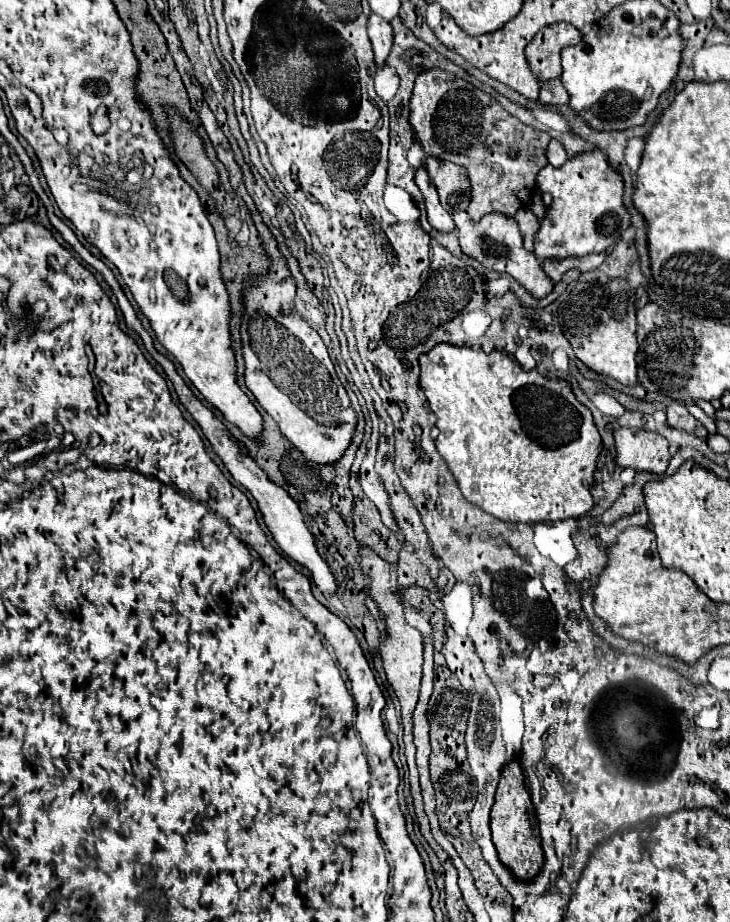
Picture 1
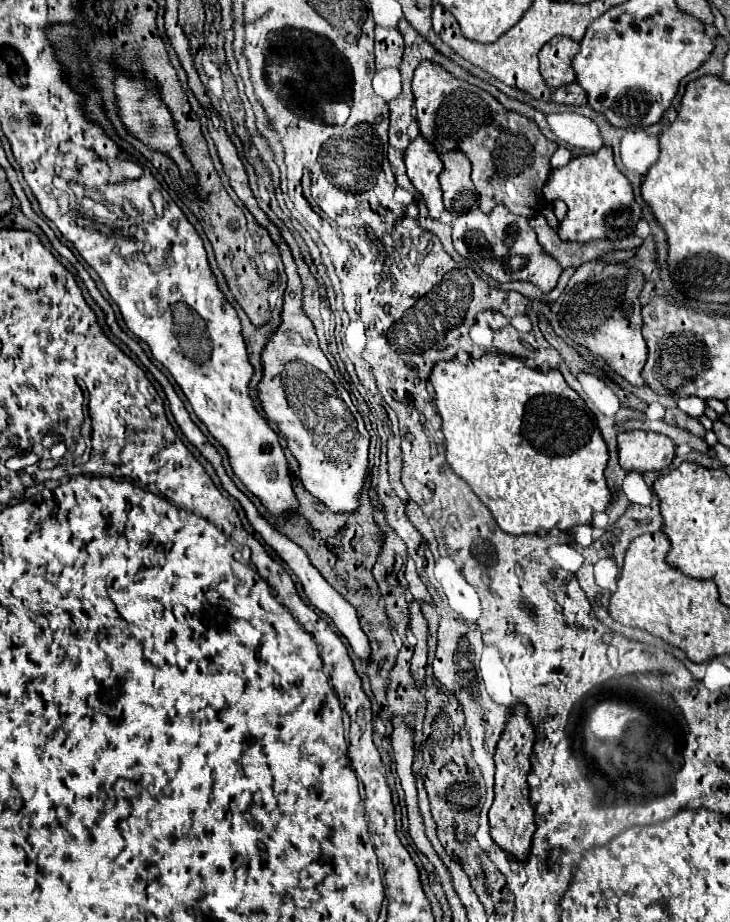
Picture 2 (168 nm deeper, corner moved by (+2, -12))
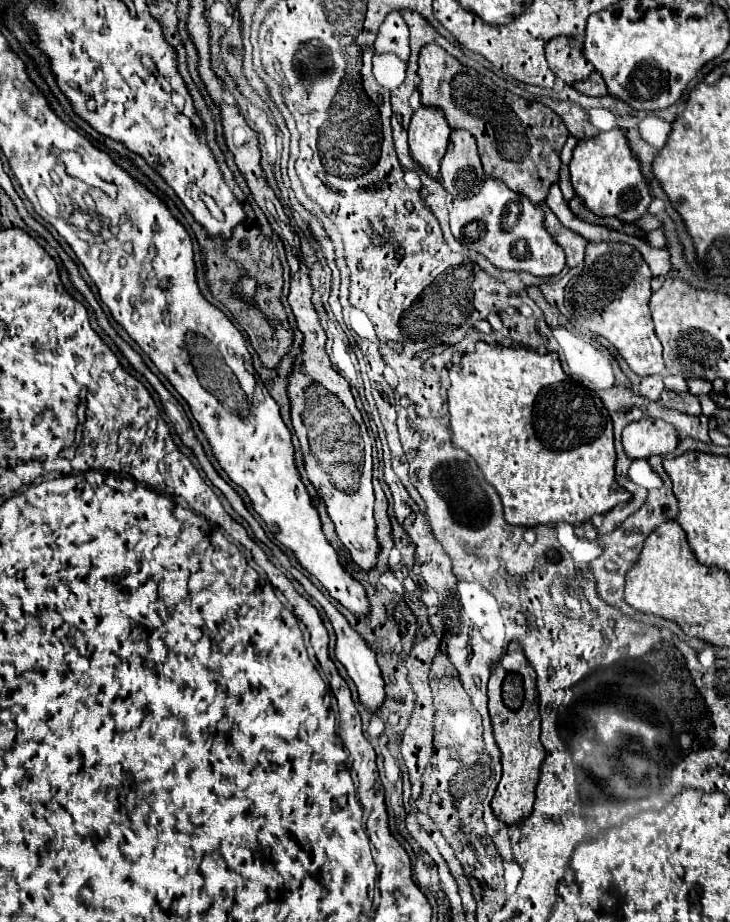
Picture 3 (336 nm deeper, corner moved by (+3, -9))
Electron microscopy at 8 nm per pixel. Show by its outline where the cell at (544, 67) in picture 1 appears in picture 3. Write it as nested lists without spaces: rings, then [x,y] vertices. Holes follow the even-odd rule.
[[[553,37],[545,47],[551,71],[567,85],[585,81],[593,73],[593,65],[583,57],[583,43],[573,37]]]

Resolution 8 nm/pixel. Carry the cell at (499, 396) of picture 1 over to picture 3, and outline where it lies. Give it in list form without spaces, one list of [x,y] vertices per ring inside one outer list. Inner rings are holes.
[[[483,341],[477,343],[475,353],[465,353],[461,357],[461,361],[457,365],[453,365],[449,369],[449,391],[447,391],[447,403],[449,403],[449,415],[451,415],[451,429],[453,429],[453,445],[465,449],[467,453],[471,453],[471,457],[475,457],[475,461],[479,461],[479,469],[483,469],[483,475],[487,477],[487,481],[491,481],[491,485],[495,485],[497,493],[501,495],[503,507],[505,507],[505,517],[507,523],[515,523],[515,525],[523,525],[523,527],[535,527],[535,525],[557,525],[561,521],[577,525],[577,523],[587,523],[591,521],[593,515],[601,515],[611,511],[615,505],[619,503],[627,503],[633,499],[633,495],[629,491],[625,491],[617,479],[615,479],[615,447],[613,447],[613,423],[609,417],[607,407],[603,405],[601,397],[593,391],[587,391],[585,387],[581,387],[575,379],[571,379],[563,369],[561,369],[561,361],[557,353],[537,353],[529,347],[503,347],[503,345],[487,345]]]

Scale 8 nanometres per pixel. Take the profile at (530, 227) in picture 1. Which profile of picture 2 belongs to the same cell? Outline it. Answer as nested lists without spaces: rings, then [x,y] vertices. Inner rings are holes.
[[[534,216],[528,222],[534,228],[540,246],[546,250],[546,254],[556,258],[556,262],[560,264],[562,270],[578,268],[590,260],[598,260],[600,256],[604,256],[612,250],[630,250],[638,248],[643,243],[643,240],[635,236],[634,233],[624,240],[602,240],[602,242],[586,242],[586,244],[562,242],[558,238],[556,230],[552,230],[546,224],[544,216]]]

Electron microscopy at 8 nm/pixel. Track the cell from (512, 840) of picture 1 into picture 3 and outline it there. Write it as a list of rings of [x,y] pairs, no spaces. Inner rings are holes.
[[[511,641],[503,657],[497,659],[489,677],[489,713],[493,721],[495,741],[501,749],[501,765],[503,777],[491,801],[493,813],[505,821],[507,825],[523,821],[533,807],[535,801],[535,785],[539,781],[539,769],[545,759],[545,749],[539,741],[539,693],[537,693],[537,675],[529,665],[521,645]]]

